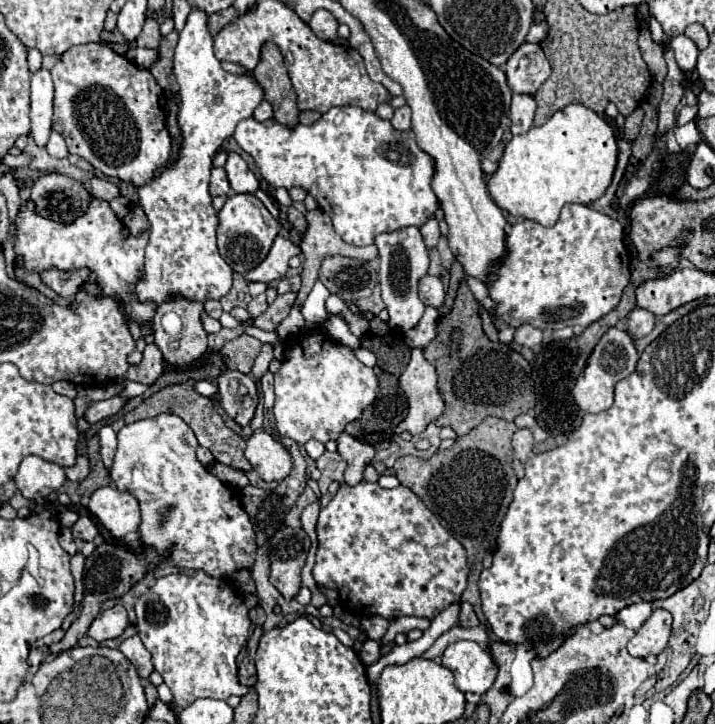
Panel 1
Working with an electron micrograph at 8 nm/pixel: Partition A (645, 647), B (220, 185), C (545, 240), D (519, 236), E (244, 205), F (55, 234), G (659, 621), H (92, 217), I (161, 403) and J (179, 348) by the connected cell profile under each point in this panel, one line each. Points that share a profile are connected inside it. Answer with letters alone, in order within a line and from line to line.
A G
B
C D
E
F H
I
J

